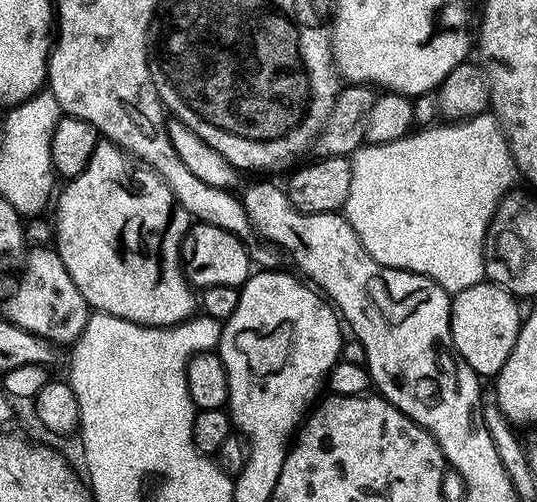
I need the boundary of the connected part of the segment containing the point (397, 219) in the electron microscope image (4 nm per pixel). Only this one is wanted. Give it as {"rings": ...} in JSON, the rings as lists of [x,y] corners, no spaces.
{"rings":[[[494,114],[472,115],[462,121],[443,121],[416,130],[397,141],[367,143],[349,156],[353,181],[342,214],[361,237],[361,245],[386,267],[416,271],[449,293],[464,291],[484,282],[483,242],[487,227],[504,195],[517,179],[507,139]]]}

